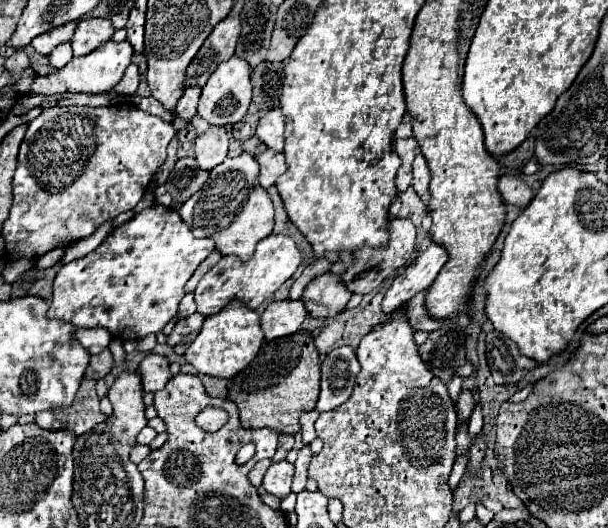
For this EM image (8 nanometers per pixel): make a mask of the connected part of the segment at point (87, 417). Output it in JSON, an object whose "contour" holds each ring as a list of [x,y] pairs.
{"contour":[[[84,378],[72,406],[60,412],[42,412],[36,414],[36,424],[44,430],[70,430],[76,436],[92,430],[96,424],[104,422],[106,416],[100,412],[100,398],[96,394],[92,378]]]}

